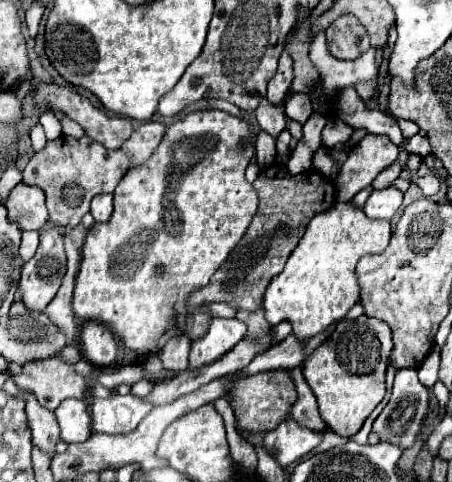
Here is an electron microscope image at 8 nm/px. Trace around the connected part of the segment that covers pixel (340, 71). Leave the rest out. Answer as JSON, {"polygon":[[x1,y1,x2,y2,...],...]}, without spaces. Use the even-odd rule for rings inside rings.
{"polygon":[[317,34,309,50,309,58,321,74,323,90,327,96,333,96,347,86,355,86,361,80,371,80,377,72,375,70,377,52,373,48,367,50,357,60,337,60,327,50,325,34]]}

